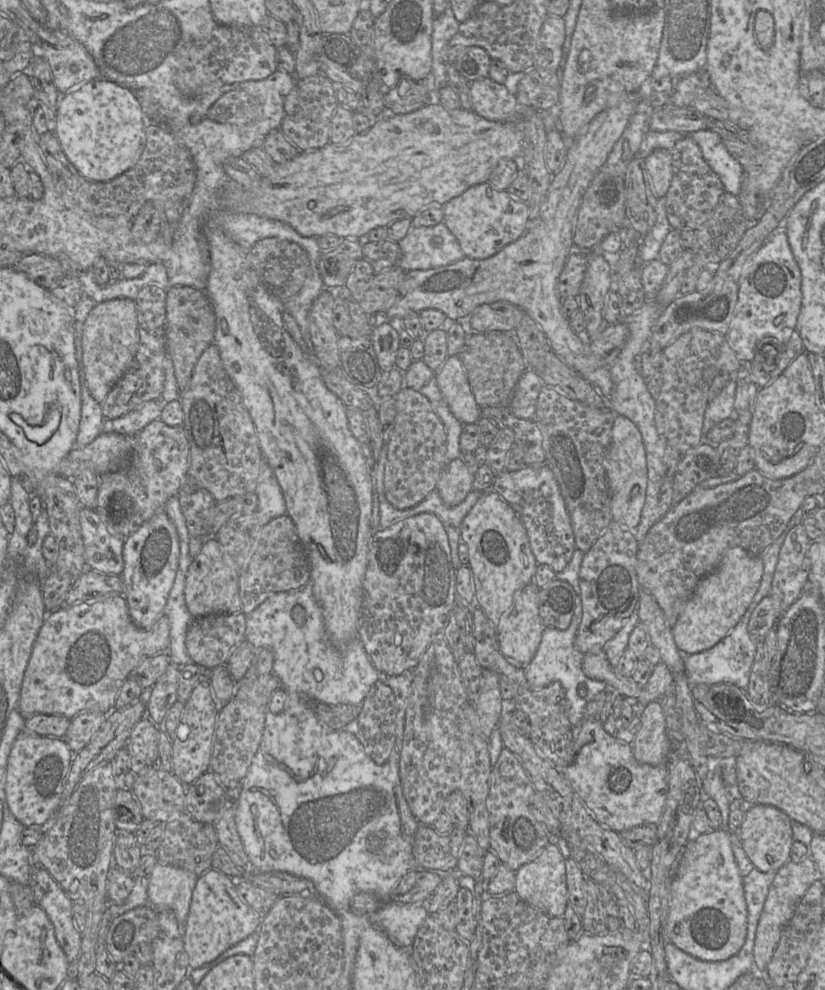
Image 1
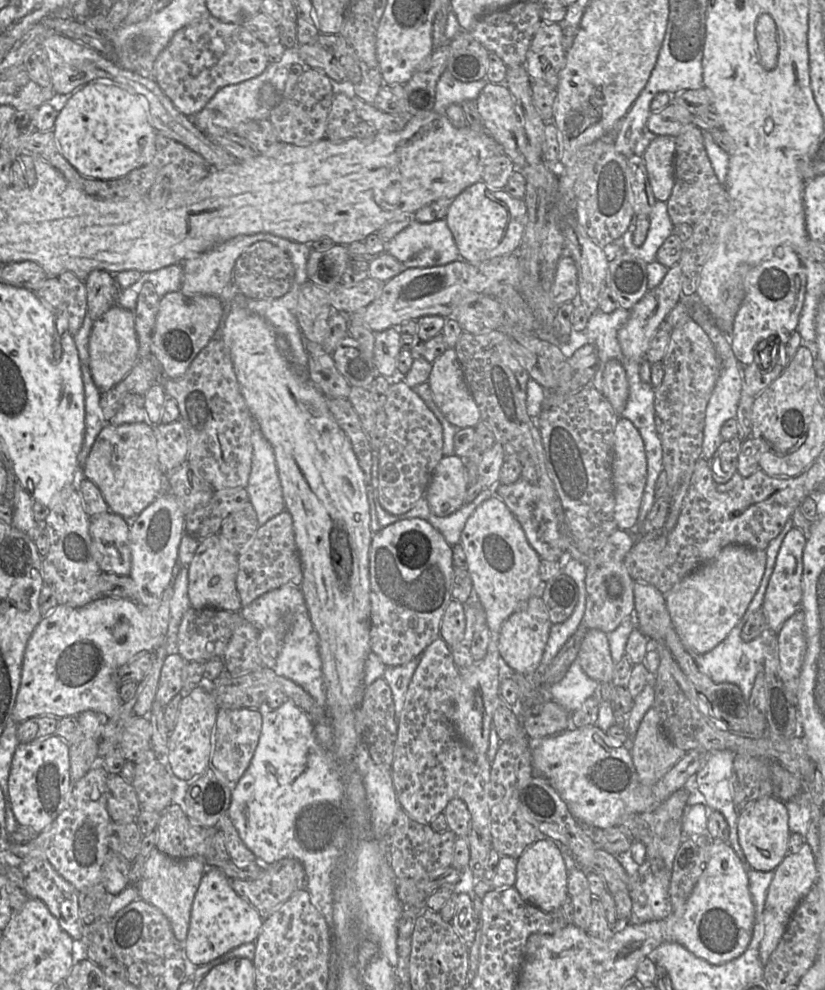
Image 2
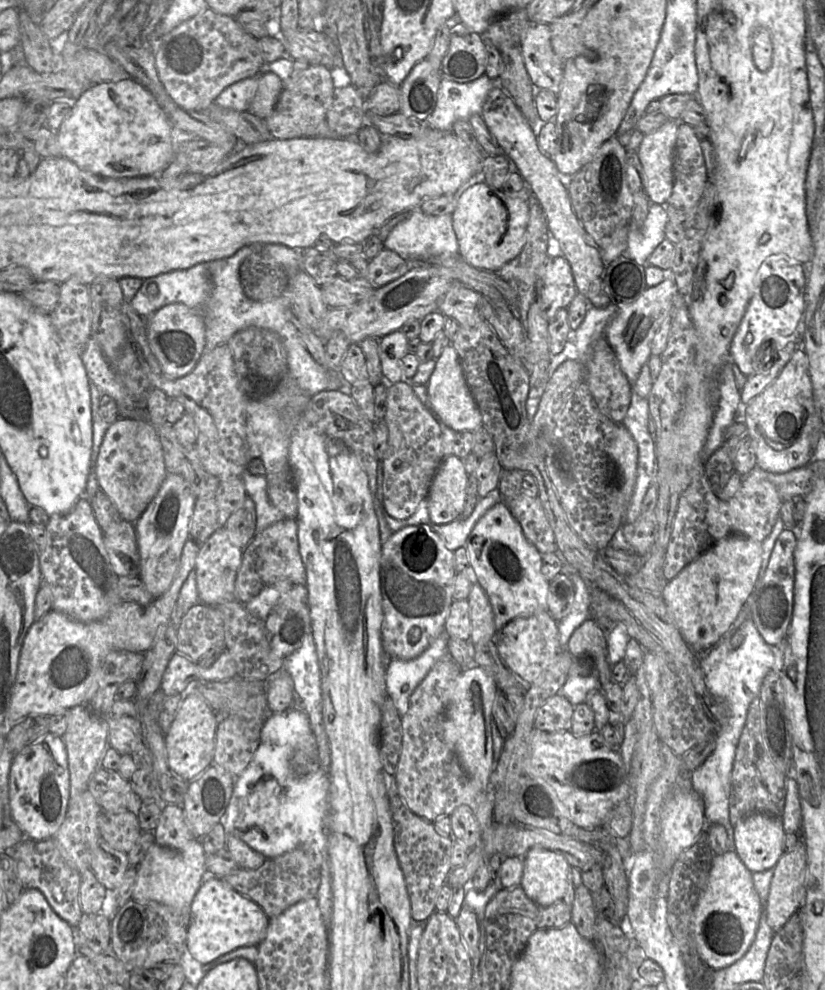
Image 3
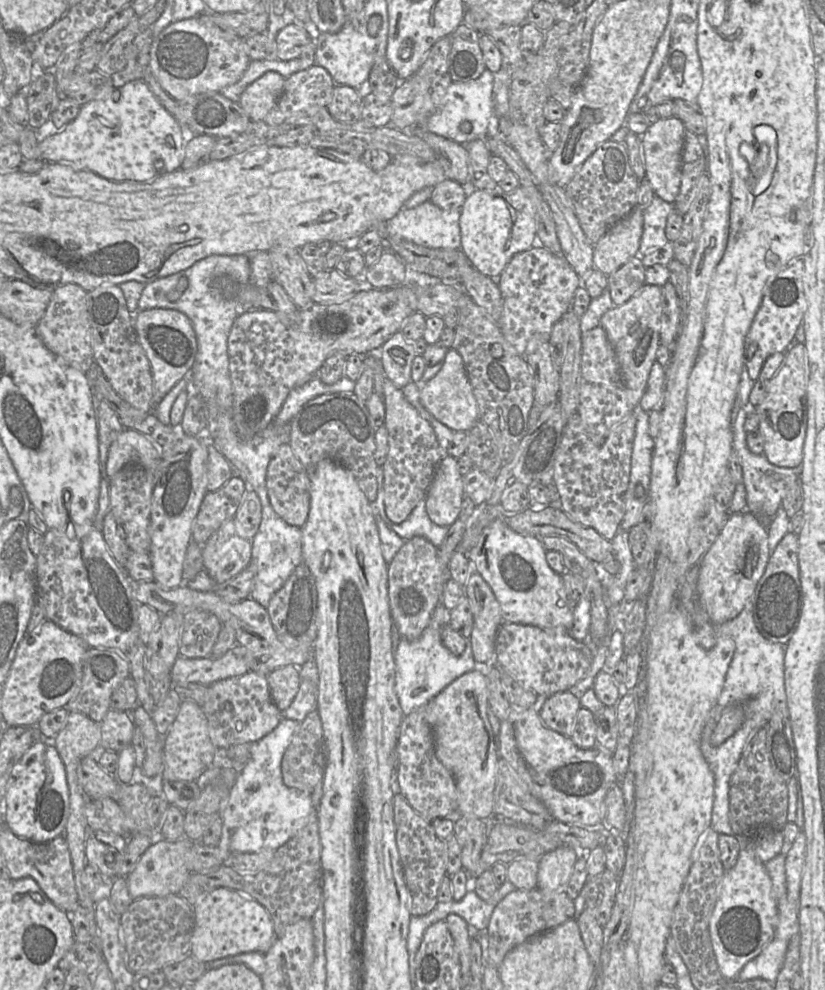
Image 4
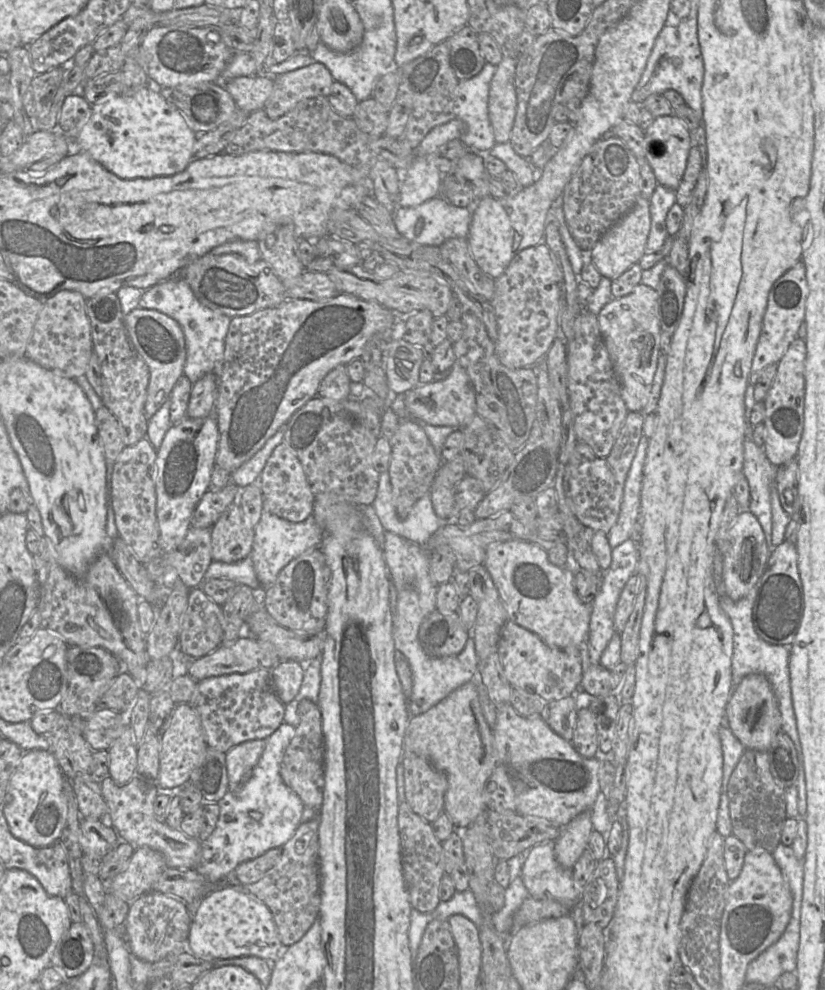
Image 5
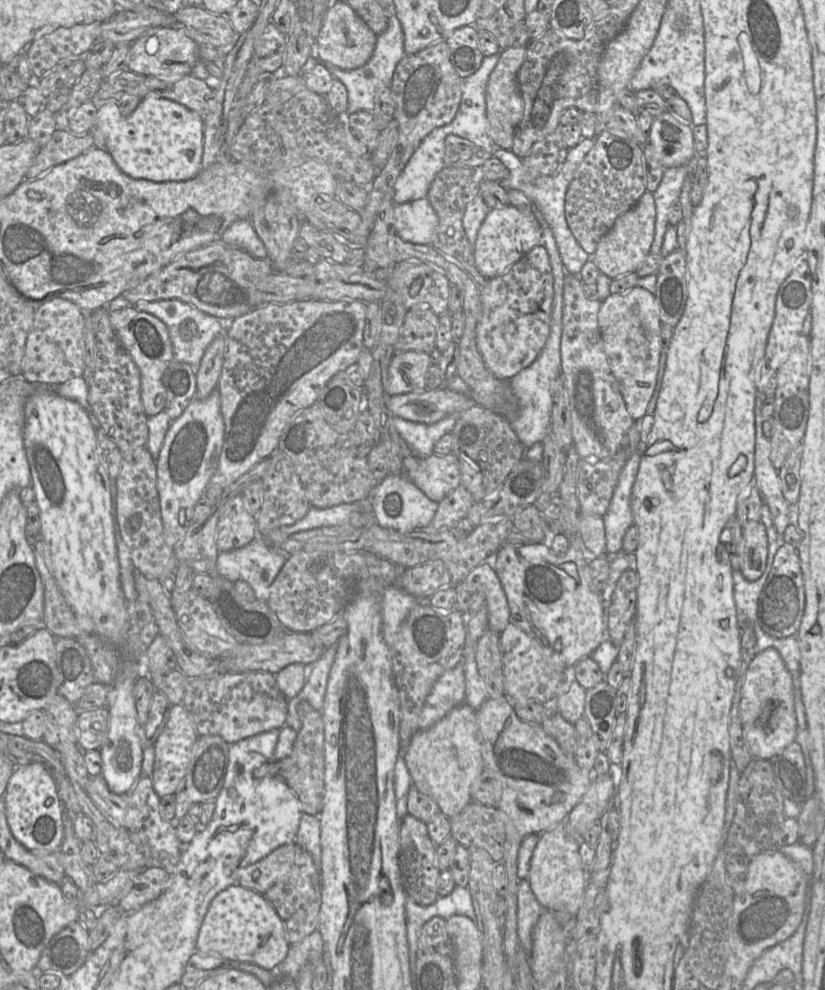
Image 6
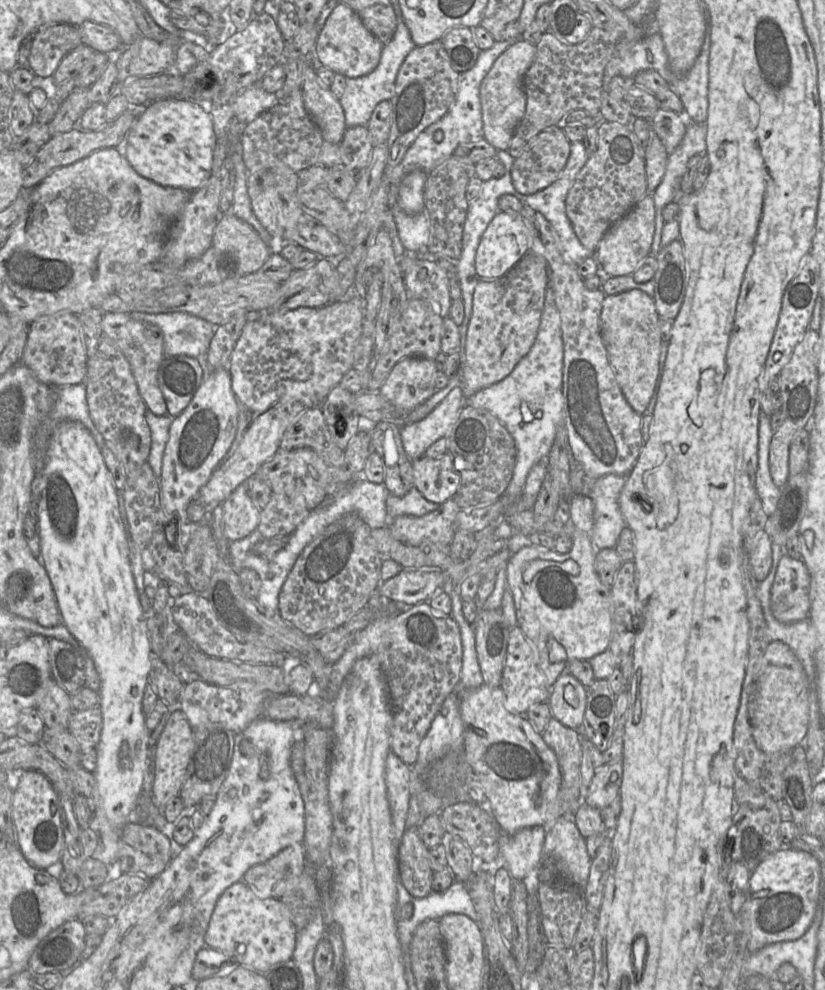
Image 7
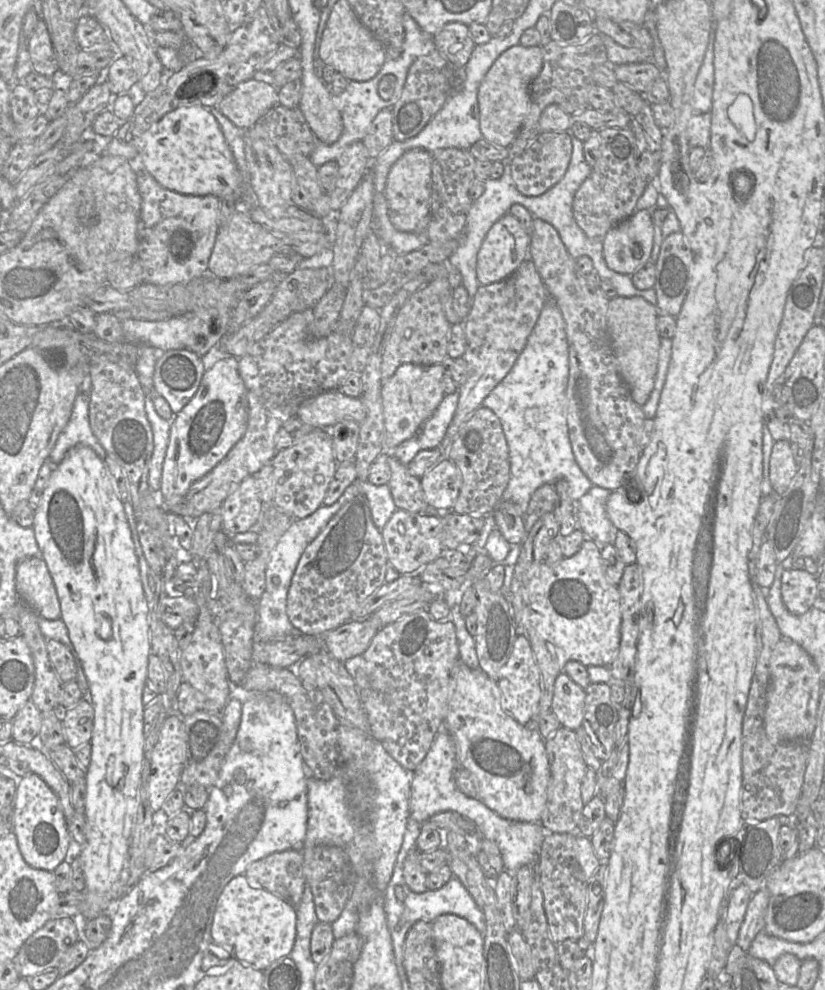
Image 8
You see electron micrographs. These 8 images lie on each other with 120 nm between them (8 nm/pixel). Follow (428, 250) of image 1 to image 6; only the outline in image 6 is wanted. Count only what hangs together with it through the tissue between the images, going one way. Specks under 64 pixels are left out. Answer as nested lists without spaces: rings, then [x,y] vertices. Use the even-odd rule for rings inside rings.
[[[426,197],[396,204],[394,217],[396,234],[404,241],[431,245],[439,219]]]

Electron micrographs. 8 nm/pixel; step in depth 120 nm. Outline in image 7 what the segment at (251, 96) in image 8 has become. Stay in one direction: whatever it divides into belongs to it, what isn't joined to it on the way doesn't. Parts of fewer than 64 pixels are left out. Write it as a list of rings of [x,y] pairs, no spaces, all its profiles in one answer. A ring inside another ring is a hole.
[[[259,85],[250,86],[237,96],[234,102],[234,117],[241,124],[247,125],[275,106],[278,101],[275,93],[268,93]]]

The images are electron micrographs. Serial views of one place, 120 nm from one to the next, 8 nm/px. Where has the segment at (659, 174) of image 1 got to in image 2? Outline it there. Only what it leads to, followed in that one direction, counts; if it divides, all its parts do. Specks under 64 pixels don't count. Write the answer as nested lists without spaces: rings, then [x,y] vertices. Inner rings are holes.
[[[658,135],[650,142],[643,159],[656,200],[667,202],[675,183],[674,159],[676,138]]]

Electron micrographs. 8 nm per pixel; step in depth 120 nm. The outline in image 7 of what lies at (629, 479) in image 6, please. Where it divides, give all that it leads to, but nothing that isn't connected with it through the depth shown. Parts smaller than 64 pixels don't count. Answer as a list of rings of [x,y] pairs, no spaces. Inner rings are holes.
[[[608,474],[594,480],[589,496],[594,503],[594,526],[588,534],[597,550],[615,548],[622,530],[627,527],[619,507],[619,496],[627,475]]]

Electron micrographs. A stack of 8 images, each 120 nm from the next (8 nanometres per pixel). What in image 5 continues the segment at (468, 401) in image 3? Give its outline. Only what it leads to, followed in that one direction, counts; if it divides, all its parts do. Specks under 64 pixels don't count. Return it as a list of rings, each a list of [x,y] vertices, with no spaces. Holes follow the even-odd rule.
[[[457,362],[453,364],[445,379],[426,384],[420,383],[404,394],[405,405],[409,412],[431,425],[462,429],[476,415],[475,391],[466,370]]]

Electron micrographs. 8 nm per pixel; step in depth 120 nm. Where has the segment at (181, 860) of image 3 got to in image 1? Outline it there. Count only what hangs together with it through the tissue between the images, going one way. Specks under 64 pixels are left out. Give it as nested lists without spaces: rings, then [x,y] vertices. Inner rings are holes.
[[[158,862],[148,875],[149,905],[156,910],[172,911],[184,930],[198,877],[185,869]]]

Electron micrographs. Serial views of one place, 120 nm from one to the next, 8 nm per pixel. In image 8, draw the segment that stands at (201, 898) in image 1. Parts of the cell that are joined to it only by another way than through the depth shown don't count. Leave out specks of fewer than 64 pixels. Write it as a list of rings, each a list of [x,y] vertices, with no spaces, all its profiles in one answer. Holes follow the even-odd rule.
[[[244,874],[238,875],[225,886],[218,899],[211,927],[211,941],[229,947],[229,951],[239,961],[247,961],[258,970],[264,971],[274,961],[291,955],[297,934],[296,908],[266,890],[253,889]]]

